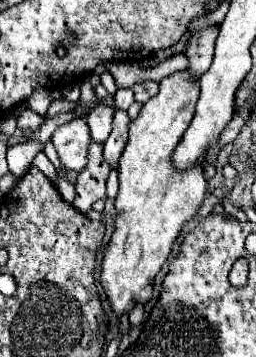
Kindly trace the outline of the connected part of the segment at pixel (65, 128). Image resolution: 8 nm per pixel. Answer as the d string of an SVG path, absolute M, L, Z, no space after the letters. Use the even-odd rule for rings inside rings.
M83 117L73 119L71 123L57 127L51 141L59 153L61 163L67 169L73 169L73 171L85 169L91 135L89 135L89 127L87 127Z

